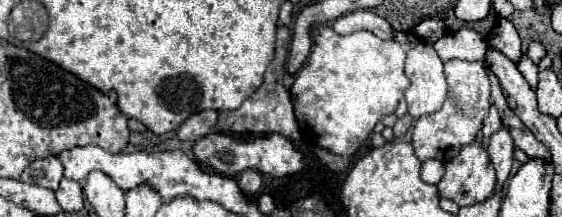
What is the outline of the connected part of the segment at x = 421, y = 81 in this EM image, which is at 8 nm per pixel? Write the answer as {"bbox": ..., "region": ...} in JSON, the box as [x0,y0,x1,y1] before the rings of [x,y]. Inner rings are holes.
{"bbox":[405,41,447,119],"region":[[[421,41],[407,51],[405,75],[411,81],[405,91],[409,115],[419,119],[421,115],[439,111],[443,101],[447,101],[447,81],[443,75],[443,61],[431,43]]]}

